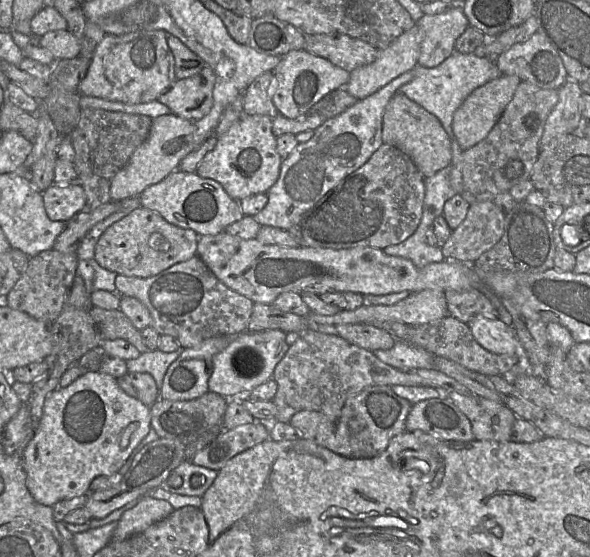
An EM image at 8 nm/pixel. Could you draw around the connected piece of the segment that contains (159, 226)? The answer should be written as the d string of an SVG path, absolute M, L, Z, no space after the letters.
M141 206L103 232L95 246L94 260L102 268L120 275L152 277L197 255L198 237L193 230L173 225L155 211Z

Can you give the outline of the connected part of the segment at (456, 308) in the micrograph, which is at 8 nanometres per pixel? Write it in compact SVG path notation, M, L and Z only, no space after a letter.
M479 289L466 291L444 291L447 312L463 323L470 322L477 315L488 319L497 319L497 311L488 297Z

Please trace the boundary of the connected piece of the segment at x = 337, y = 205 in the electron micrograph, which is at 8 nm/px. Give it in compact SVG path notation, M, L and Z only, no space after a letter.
M383 143L364 165L346 176L305 211L288 231L300 247L348 249L368 246L383 250L402 243L416 231L422 217L424 197L425 178L413 161L399 149Z

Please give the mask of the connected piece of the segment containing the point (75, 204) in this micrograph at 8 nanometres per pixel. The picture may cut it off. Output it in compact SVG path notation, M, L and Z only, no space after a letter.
M51 184L42 192L44 209L52 221L68 222L79 214L86 203L80 184Z

